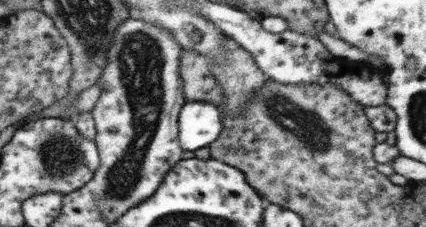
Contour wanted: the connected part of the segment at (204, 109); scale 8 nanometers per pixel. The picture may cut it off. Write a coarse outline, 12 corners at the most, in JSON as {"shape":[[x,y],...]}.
{"shape":[[185,101],[180,147],[196,151],[221,135],[218,106]]}

